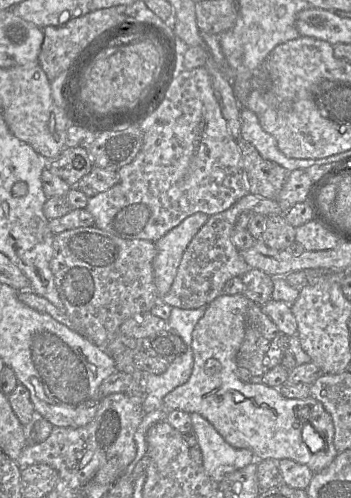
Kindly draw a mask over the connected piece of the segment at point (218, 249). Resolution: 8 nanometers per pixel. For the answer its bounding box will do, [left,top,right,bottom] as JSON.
[162,193,283,309]

